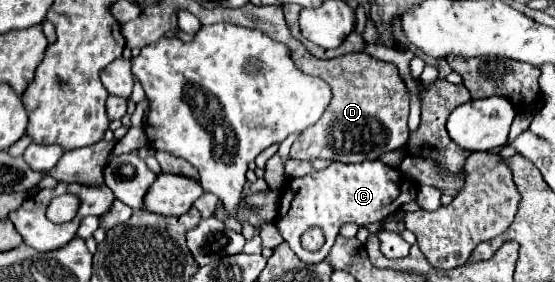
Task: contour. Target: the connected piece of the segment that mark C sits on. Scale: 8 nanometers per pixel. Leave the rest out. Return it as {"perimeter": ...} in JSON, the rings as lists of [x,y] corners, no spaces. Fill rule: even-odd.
{"perimeter":[[[373,160],[373,162],[363,162],[363,164],[341,164],[341,162],[335,162],[331,164],[329,168],[325,170],[319,170],[319,172],[311,172],[307,176],[301,176],[301,178],[289,178],[285,188],[283,188],[283,194],[281,194],[281,202],[279,202],[279,216],[275,220],[275,226],[279,228],[281,236],[289,242],[291,250],[295,250],[295,254],[303,260],[303,262],[309,262],[309,264],[317,264],[321,262],[327,252],[331,250],[331,246],[335,243],[335,236],[339,232],[339,226],[345,224],[345,222],[355,222],[359,226],[367,226],[367,224],[373,224],[373,222],[379,222],[379,220],[385,220],[387,216],[395,214],[405,202],[413,200],[417,194],[417,188],[415,188],[415,182],[413,180],[407,180],[407,176],[403,176],[397,168],[391,168],[387,164],[383,164],[381,160]],[[309,228],[321,228],[323,230],[323,236],[325,236],[325,244],[317,250],[317,252],[311,252],[307,248],[301,246],[301,236],[305,234],[305,230]]]}

